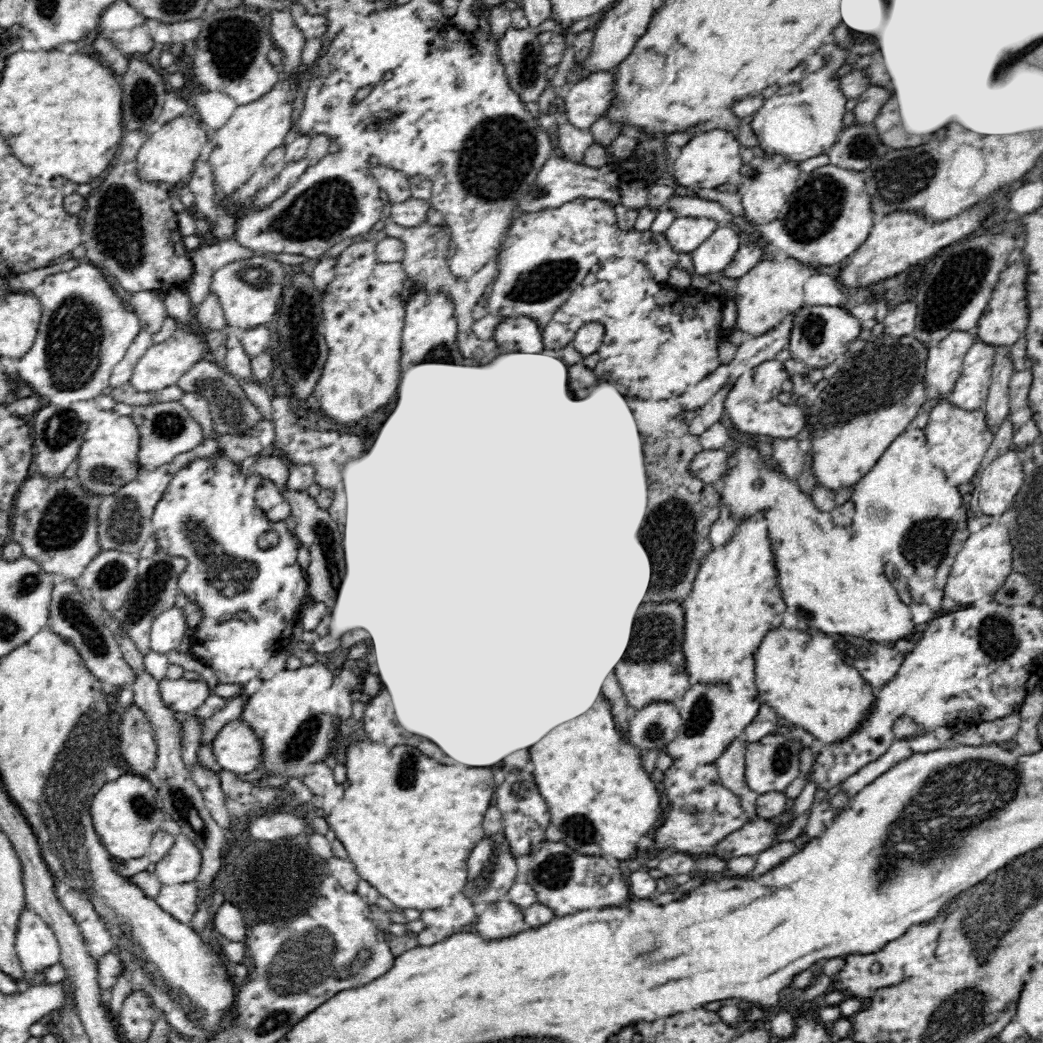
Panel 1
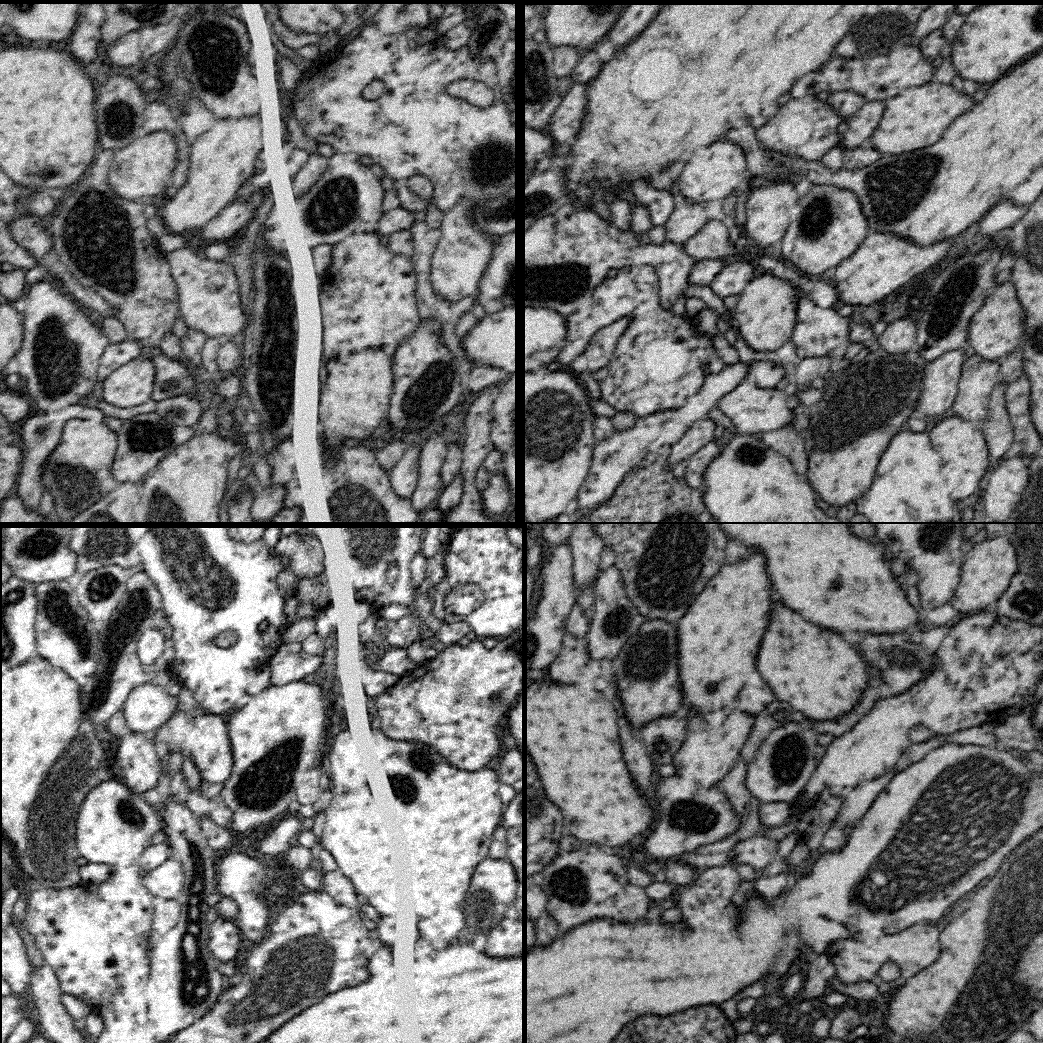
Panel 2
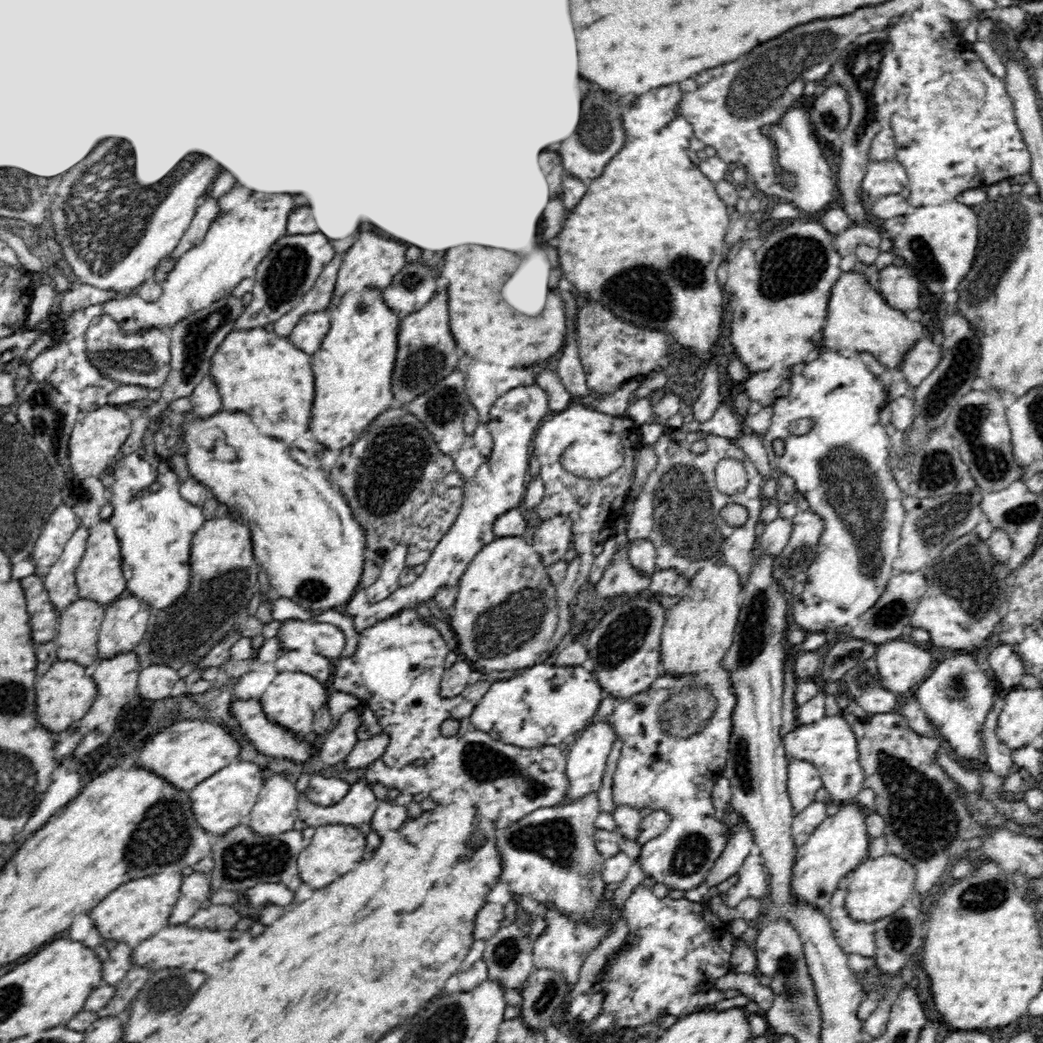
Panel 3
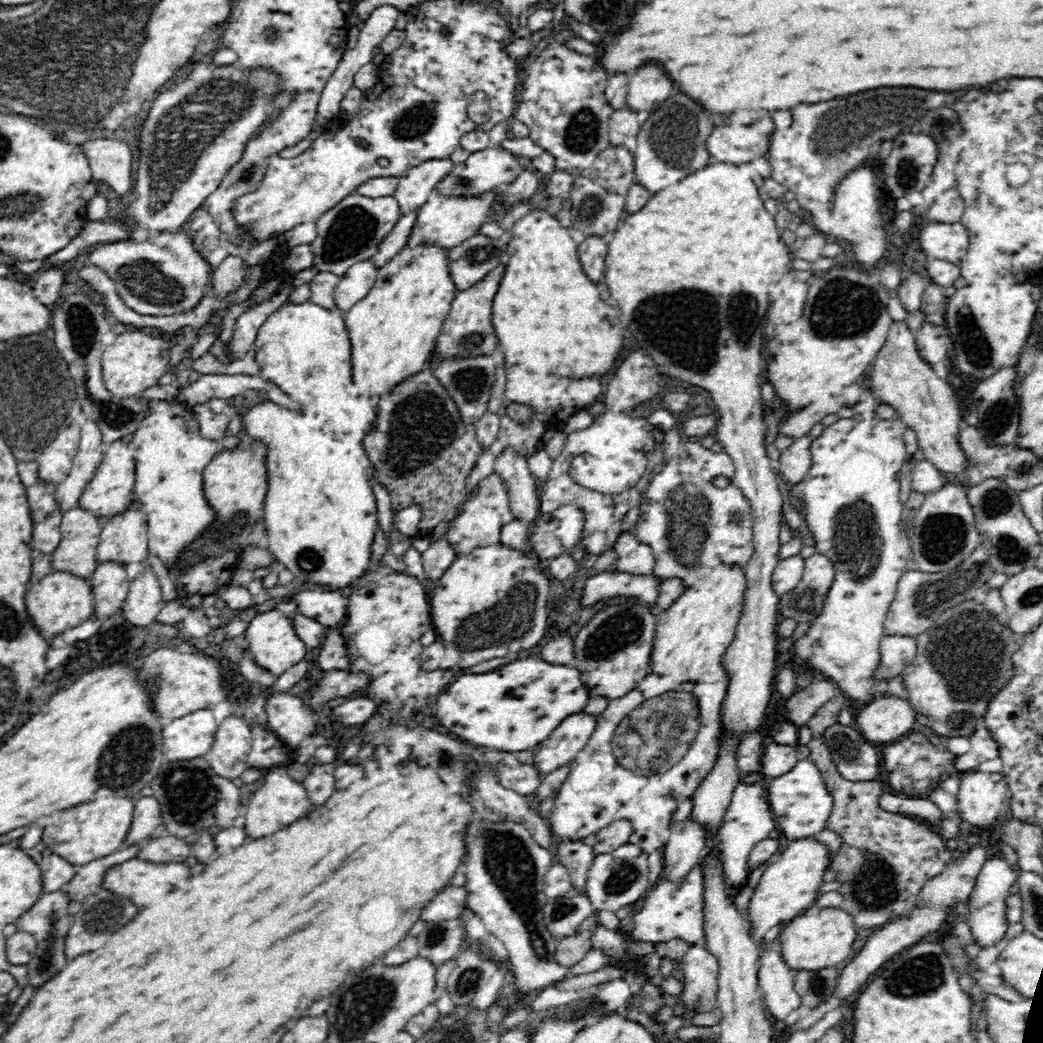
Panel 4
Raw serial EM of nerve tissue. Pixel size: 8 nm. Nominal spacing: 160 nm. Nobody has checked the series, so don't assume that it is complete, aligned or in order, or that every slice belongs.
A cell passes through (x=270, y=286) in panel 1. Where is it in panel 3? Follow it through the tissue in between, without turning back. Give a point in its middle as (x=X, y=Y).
(x=830, y=743)

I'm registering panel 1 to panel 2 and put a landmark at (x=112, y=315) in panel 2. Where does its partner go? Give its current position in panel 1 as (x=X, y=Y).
(x=129, y=310)

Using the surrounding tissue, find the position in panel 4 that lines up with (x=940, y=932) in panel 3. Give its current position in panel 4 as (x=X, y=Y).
(x=860, y=1000)

